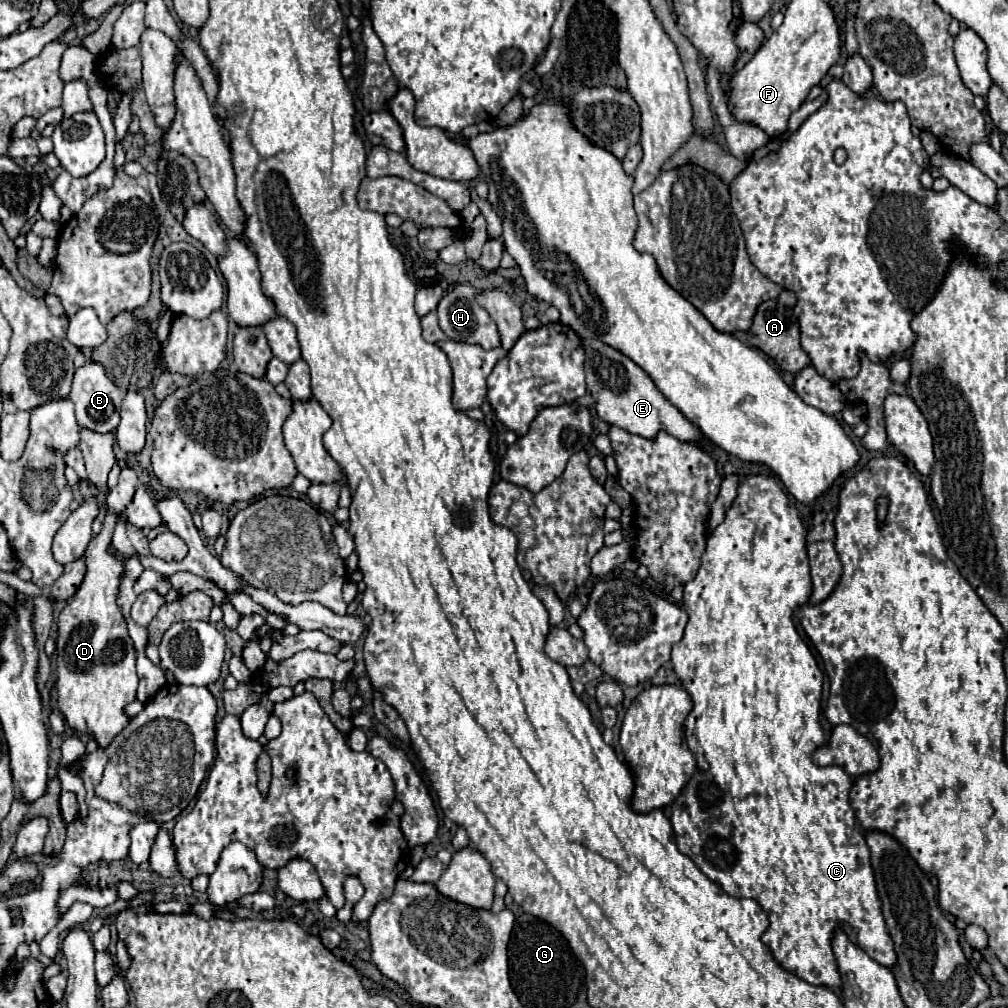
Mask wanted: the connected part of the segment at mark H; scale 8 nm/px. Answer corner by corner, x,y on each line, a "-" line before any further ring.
458,283
454,291
450,291
446,297
440,299
436,313
438,313
438,321
440,321
440,329
446,333
448,339
452,341
466,341
466,343
474,343
480,345
482,349
494,349
500,347
500,335
496,329
496,323
492,321
492,317
488,315
486,309
482,309
476,301
474,301
474,293
476,289
470,283

